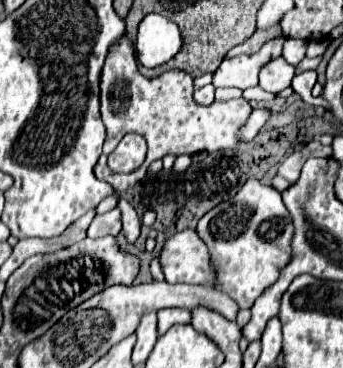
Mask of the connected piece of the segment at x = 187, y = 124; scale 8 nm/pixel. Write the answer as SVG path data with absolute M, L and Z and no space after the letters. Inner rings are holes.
M121 36L115 44L111 44L107 60L103 64L101 82L101 118L107 128L107 140L103 146L103 156L95 166L95 176L113 186L113 190L123 192L143 180L149 164L167 154L197 154L197 152L215 152L235 148L239 144L237 130L253 112L251 104L245 98L213 102L209 108L199 106L193 100L193 78L181 70L169 70L153 80L147 80L137 70L137 58L133 52L133 42L127 36ZM129 132L137 132L147 140L149 152L147 160L129 174L111 172L107 166L107 156L115 150L121 138Z

